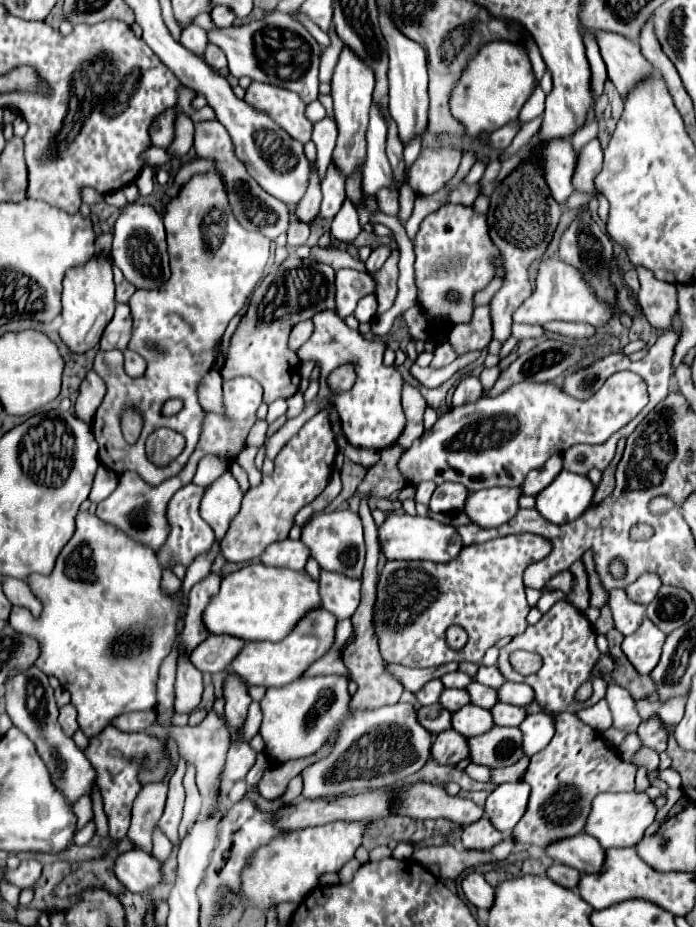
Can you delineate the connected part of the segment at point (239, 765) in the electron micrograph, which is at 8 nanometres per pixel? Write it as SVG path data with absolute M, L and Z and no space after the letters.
M234 741L230 743L228 755L226 755L226 767L222 771L224 781L240 781L246 777L246 773L252 769L256 763L258 753L244 741Z

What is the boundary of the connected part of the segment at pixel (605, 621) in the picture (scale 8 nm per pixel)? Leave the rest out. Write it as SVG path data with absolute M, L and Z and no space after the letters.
M604 603L604 607L600 609L600 619L596 623L596 631L608 633L612 627L614 627L614 623L612 623L612 615L610 615L610 607L608 607L608 603Z

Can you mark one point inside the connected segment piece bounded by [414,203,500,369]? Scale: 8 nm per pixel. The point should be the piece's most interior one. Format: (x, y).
(454, 254)

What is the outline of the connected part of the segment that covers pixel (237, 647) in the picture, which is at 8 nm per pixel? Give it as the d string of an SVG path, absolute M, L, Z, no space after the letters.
M210 635L204 643L200 643L192 653L190 661L198 671L224 671L230 667L230 663L236 659L236 655L242 651L244 641L232 635Z

